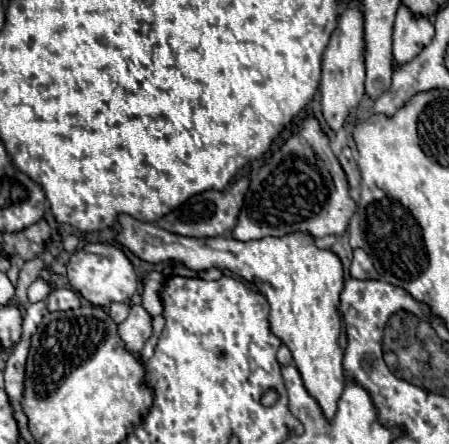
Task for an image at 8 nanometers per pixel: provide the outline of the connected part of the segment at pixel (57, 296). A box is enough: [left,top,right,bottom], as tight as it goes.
[47,288,81,312]

